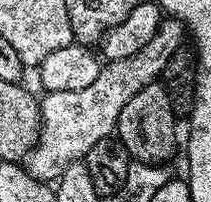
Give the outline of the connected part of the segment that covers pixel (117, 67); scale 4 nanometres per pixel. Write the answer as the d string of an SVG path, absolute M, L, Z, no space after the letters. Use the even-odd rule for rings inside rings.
M166 17L158 26L153 39L133 56L121 60L108 61L100 69L97 79L78 92L49 92L40 99L38 139L42 142L34 145L25 156L25 169L31 178L48 184L58 181L68 163L86 157L88 150L96 142L110 137L117 129L120 114L125 104L149 84L158 81L163 70L184 45L187 28L182 19Z

